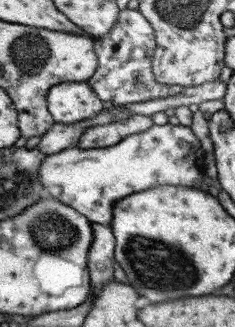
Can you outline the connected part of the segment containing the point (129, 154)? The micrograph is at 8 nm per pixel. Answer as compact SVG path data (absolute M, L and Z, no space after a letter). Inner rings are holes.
M157 125L140 133L134 133L119 141L116 145L100 149L66 148L58 153L46 156L41 163L40 181L52 199L73 207L85 215L91 222L108 224L113 218L113 207L126 195L146 191L158 185L182 185L182 187L200 187L204 181L204 150L190 126Z

